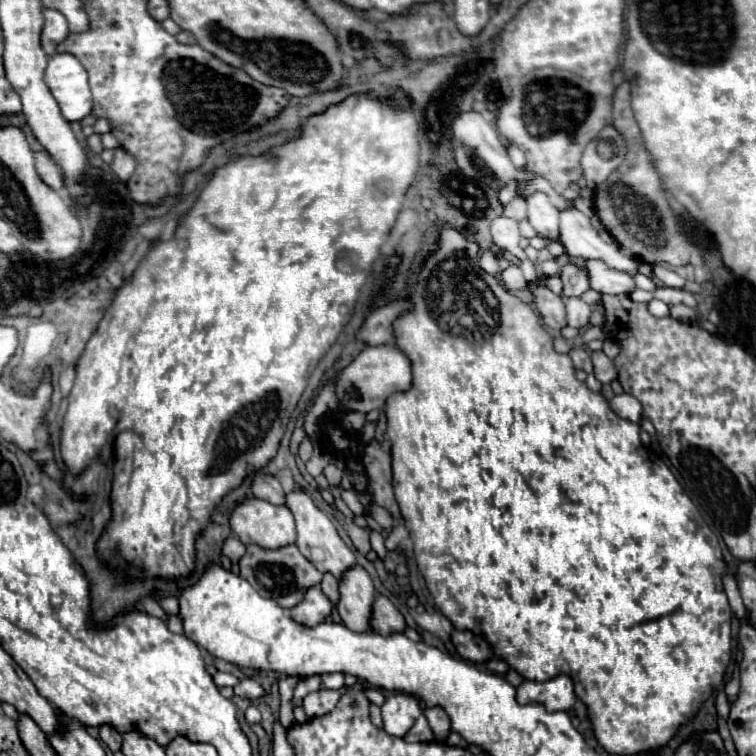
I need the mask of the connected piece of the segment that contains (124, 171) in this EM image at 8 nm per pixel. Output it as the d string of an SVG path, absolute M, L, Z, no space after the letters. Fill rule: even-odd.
M116 149L114 151L114 161L110 165L110 169L114 171L114 175L118 175L122 181L128 181L136 169L136 161L132 159L130 153L126 153L124 149Z

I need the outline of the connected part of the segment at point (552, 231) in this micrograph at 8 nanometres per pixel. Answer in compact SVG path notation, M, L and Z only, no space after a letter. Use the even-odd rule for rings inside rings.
M536 193L526 201L528 201L528 221L536 229L536 233L544 239L558 239L560 217L554 205L548 201L548 197L544 193Z

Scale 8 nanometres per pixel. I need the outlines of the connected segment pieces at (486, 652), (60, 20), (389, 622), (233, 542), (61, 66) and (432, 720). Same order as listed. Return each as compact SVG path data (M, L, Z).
M454 629L450 639L452 639L458 655L466 661L486 663L492 657L492 649L488 647L488 643L484 643L484 639L480 635L474 635L472 631Z
M44 9L44 29L42 29L42 47L48 55L56 53L56 47L68 37L66 17L56 9Z
M378 595L374 601L372 609L372 629L380 635L392 635L392 633L402 633L406 629L406 621L402 613L390 603L388 597Z
M230 537L230 539L226 539L222 551L224 551L224 555L226 555L232 563L238 563L238 561L242 559L242 555L246 553L246 545L244 545L240 539Z
M52 55L44 71L44 81L68 121L82 121L92 113L94 101L88 85L88 73L74 55Z
M430 707L424 711L424 715L428 717L430 729L434 733L434 741L446 741L448 733L450 733L450 719L448 719L446 711L440 707Z

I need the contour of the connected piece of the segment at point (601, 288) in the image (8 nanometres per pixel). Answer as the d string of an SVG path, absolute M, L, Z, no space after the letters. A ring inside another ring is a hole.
M598 259L586 261L586 273L590 279L590 287L598 293L630 293L634 291L634 279L628 273L620 273L616 269L610 269L606 263L600 263Z

